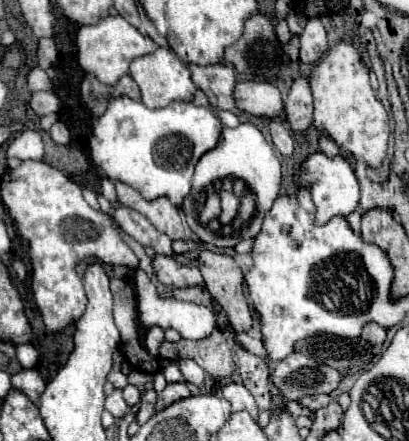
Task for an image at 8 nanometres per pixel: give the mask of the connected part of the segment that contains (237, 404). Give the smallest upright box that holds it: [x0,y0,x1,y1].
[216,383,258,419]

